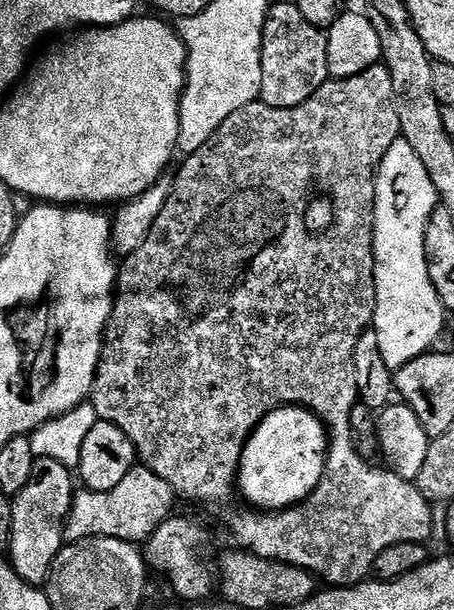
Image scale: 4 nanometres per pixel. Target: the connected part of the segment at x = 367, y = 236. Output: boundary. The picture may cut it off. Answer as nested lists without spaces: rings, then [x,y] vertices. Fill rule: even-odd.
[[[379,62],[372,65],[368,70],[364,70],[360,74],[356,74],[352,78],[344,78],[343,80],[336,80],[329,78],[322,86],[306,102],[300,106],[292,109],[273,109],[261,102],[255,102],[244,106],[244,110],[236,110],[236,114],[232,114],[232,118],[228,118],[224,122],[224,126],[220,126],[220,130],[216,130],[216,134],[204,146],[200,146],[200,150],[189,153],[185,157],[186,161],[182,164],[182,169],[178,172],[178,177],[173,177],[172,187],[170,189],[170,197],[168,202],[164,202],[164,210],[160,210],[160,218],[156,218],[156,222],[152,226],[152,230],[148,234],[148,238],[144,242],[144,246],[140,246],[140,250],[136,250],[130,256],[125,257],[121,261],[120,267],[116,272],[116,295],[114,298],[114,313],[110,316],[110,324],[106,327],[106,338],[102,346],[102,360],[98,364],[98,373],[94,379],[94,389],[90,391],[89,403],[93,404],[99,420],[104,422],[112,422],[112,426],[120,426],[120,430],[124,430],[124,434],[132,442],[137,459],[148,470],[152,470],[156,474],[160,474],[160,478],[164,478],[164,482],[168,482],[168,486],[172,486],[172,490],[179,497],[182,496],[186,500],[195,500],[198,504],[230,504],[236,500],[236,485],[238,482],[238,467],[242,461],[244,454],[244,446],[248,442],[248,438],[256,430],[256,426],[265,416],[270,412],[274,412],[277,408],[285,408],[287,406],[297,406],[299,408],[308,408],[310,411],[317,413],[322,417],[328,432],[328,455],[326,457],[326,473],[322,475],[322,481],[316,486],[316,490],[303,503],[296,504],[292,508],[280,508],[276,512],[269,514],[254,514],[258,516],[249,516],[245,512],[245,507],[238,508],[230,517],[227,518],[226,524],[230,527],[230,532],[234,535],[234,540],[239,549],[243,552],[251,552],[260,558],[268,558],[276,562],[284,562],[288,566],[300,566],[304,570],[313,572],[319,581],[325,582],[327,585],[335,588],[350,588],[353,584],[361,584],[373,573],[374,563],[376,558],[382,551],[388,550],[388,546],[396,546],[396,542],[416,542],[417,544],[426,544],[429,541],[429,536],[435,535],[434,528],[434,511],[429,500],[424,498],[424,494],[420,494],[417,483],[405,480],[398,477],[392,471],[385,467],[375,466],[371,461],[360,458],[360,454],[354,449],[354,443],[350,437],[350,415],[354,409],[355,404],[359,403],[360,397],[358,394],[358,371],[356,370],[356,362],[354,355],[356,354],[356,346],[363,336],[369,331],[369,328],[374,323],[374,314],[376,302],[375,290],[375,274],[374,274],[374,203],[376,202],[376,186],[375,178],[377,175],[377,168],[380,161],[384,158],[384,154],[388,154],[388,150],[392,146],[392,142],[396,142],[402,135],[400,130],[400,117],[396,115],[396,102],[392,98],[392,74],[386,69],[386,65]]]

